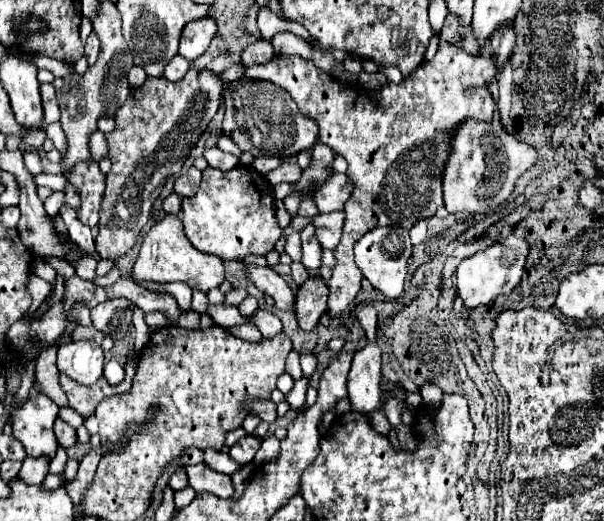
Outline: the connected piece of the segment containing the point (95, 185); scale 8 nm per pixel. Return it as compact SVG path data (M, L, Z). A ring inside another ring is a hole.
M81 162L69 174L69 182L81 192L81 208L77 212L79 220L87 226L97 226L99 206L105 192L105 174L99 170L97 162Z

